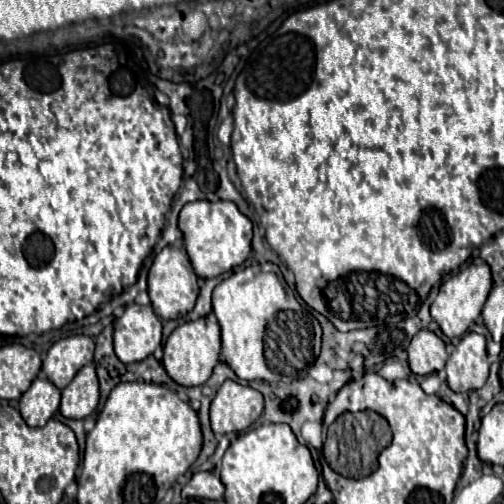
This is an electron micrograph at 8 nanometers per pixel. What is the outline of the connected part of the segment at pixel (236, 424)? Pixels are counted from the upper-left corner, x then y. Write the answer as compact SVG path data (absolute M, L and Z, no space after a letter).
M225 380L211 402L211 428L215 434L241 432L263 412L263 396L251 386Z

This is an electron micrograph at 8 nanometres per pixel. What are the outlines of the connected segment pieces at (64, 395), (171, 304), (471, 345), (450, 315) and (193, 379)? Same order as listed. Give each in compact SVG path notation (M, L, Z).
M95 364L83 366L71 384L61 392L61 414L65 418L83 420L95 412L99 404L99 382L95 374Z
M165 246L153 260L153 266L149 270L149 298L151 298L151 306L155 310L155 314L163 320L175 320L187 312L193 310L197 294L199 294L199 286L195 284L197 276L191 268L189 256L185 250L177 250L171 246Z
M469 332L461 338L455 352L447 360L447 384L453 392L477 390L489 376L489 360L485 336Z
M485 262L469 264L469 266L465 266L465 270L461 270L459 274L451 276L447 282L441 284L439 294L437 294L435 302L431 304L431 318L439 324L439 328L443 330L445 336L449 336L449 338L461 336L479 318L489 290L491 290L491 268Z
M215 314L203 316L199 320L189 320L177 326L163 346L163 366L167 374L181 386L199 386L207 382L215 364L219 362L221 352L221 330Z

